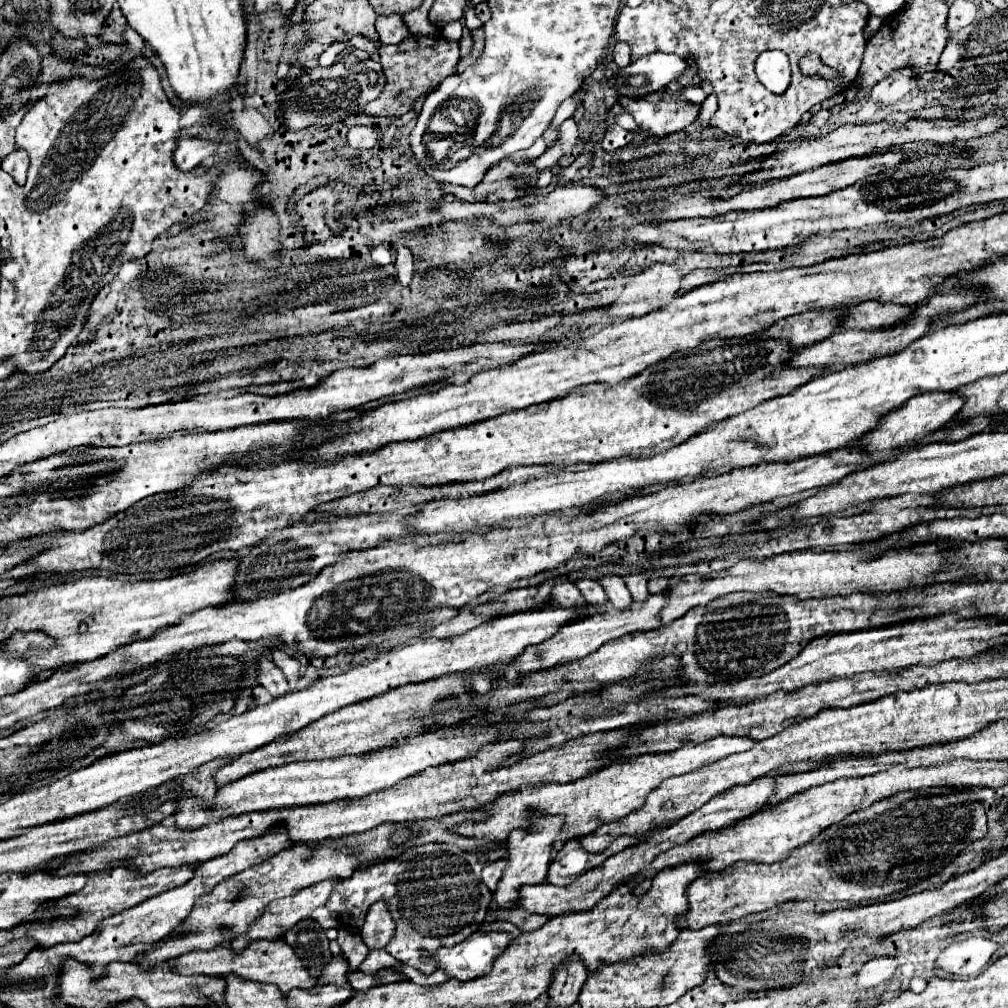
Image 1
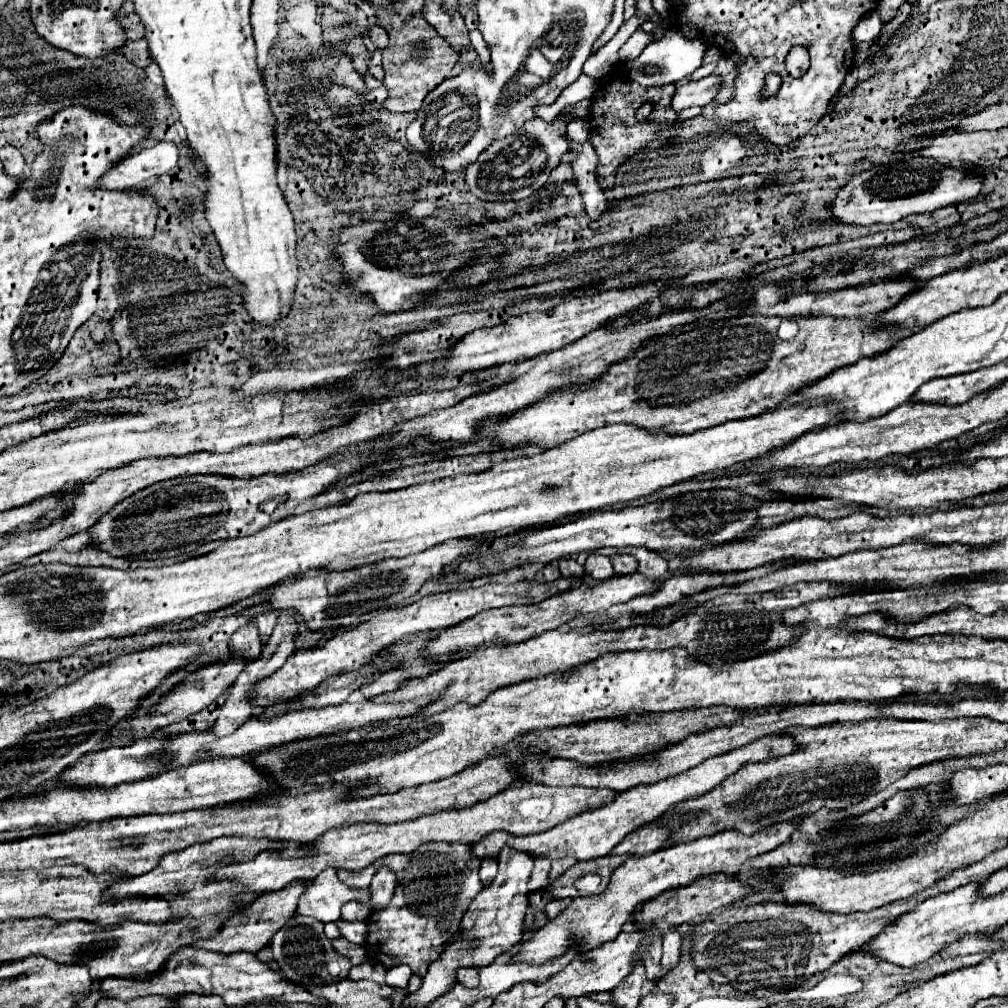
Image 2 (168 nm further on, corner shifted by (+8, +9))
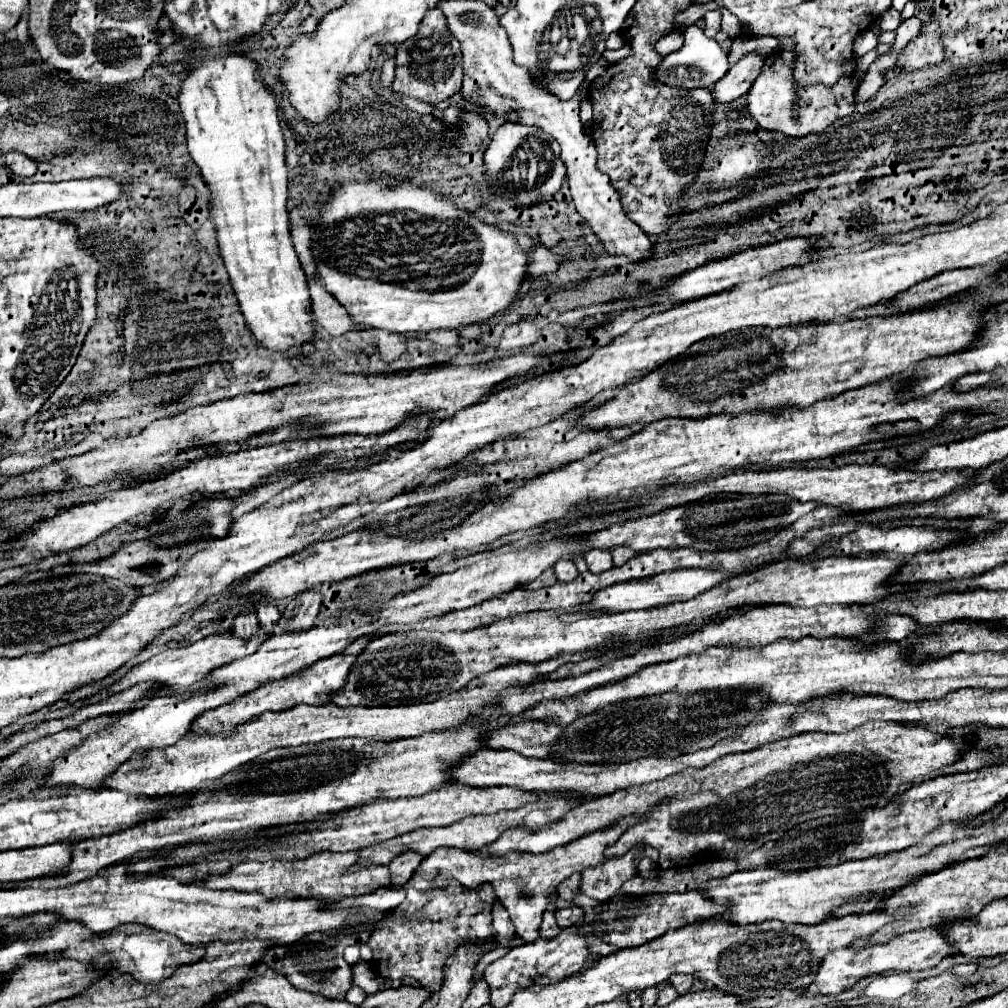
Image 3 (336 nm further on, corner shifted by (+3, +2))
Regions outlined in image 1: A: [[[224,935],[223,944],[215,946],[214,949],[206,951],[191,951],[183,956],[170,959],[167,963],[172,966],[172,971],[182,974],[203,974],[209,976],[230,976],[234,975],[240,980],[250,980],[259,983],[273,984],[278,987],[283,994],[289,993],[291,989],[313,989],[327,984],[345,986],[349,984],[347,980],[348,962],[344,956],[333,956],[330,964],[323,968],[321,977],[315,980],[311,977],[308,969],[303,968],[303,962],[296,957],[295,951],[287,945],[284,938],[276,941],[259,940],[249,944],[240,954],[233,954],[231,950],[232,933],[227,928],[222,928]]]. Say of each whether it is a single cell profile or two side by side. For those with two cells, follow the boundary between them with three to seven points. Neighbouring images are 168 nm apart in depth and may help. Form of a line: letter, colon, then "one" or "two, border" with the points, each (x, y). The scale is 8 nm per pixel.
A: one

